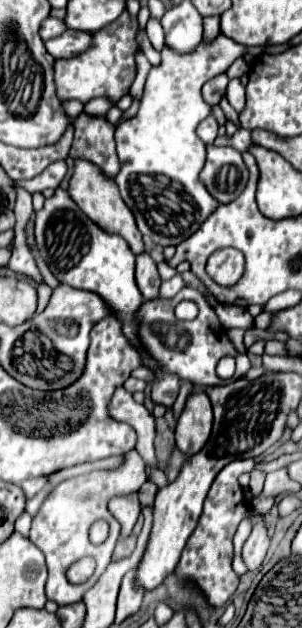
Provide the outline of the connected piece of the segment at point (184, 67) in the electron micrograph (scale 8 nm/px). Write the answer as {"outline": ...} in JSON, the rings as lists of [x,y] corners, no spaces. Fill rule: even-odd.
{"outline":[[[218,36],[212,44],[200,44],[190,56],[178,56],[170,52],[170,48],[164,48],[162,64],[158,68],[152,68],[148,74],[138,114],[116,128],[116,150],[122,164],[116,176],[120,196],[132,210],[138,230],[144,236],[150,236],[156,244],[178,246],[180,242],[190,238],[204,224],[204,220],[220,206],[200,180],[200,172],[206,162],[206,144],[198,138],[196,126],[212,112],[212,106],[202,100],[200,88],[210,78],[224,74],[232,66],[232,62],[242,54],[250,52],[252,56],[258,56],[262,54],[262,50],[264,48],[242,48],[240,44],[234,44],[234,40],[226,40],[226,36]]]}

